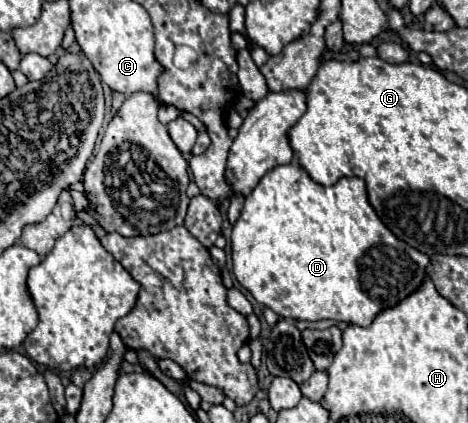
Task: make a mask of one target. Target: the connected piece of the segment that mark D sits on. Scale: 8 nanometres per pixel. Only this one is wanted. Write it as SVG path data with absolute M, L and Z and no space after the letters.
M297 164L269 170L245 198L239 222L231 236L233 274L251 296L285 320L337 320L369 326L373 318L417 290L425 278L429 256L401 242L375 214L367 200L365 182L349 176L333 186L313 182Z

